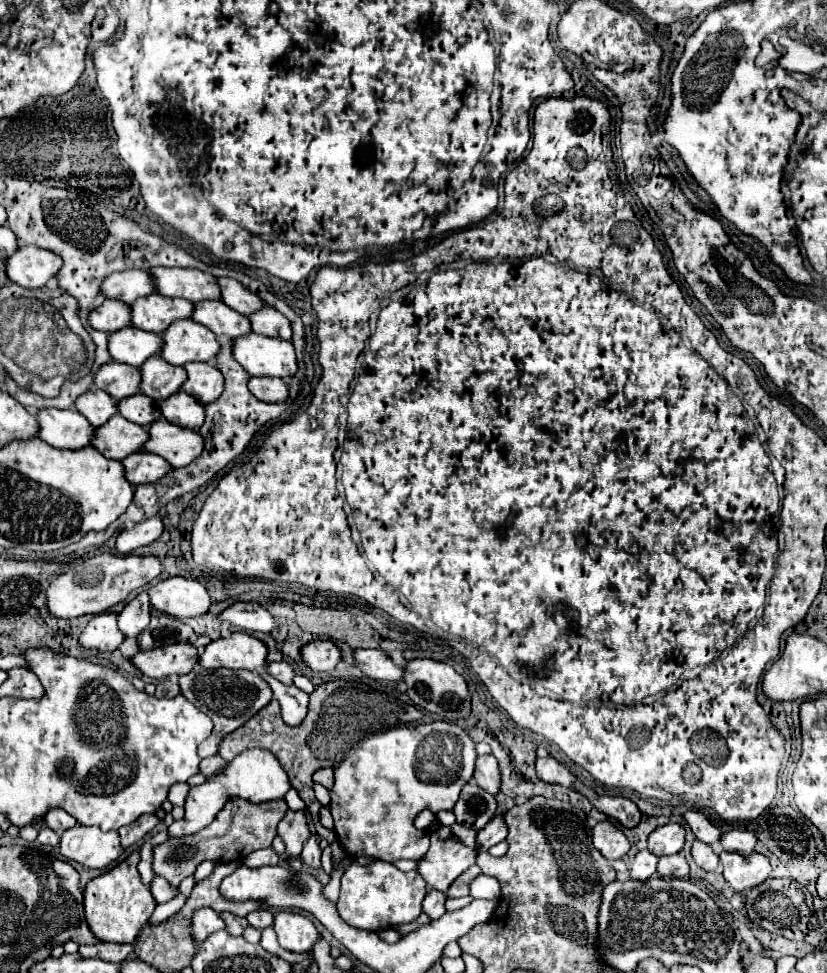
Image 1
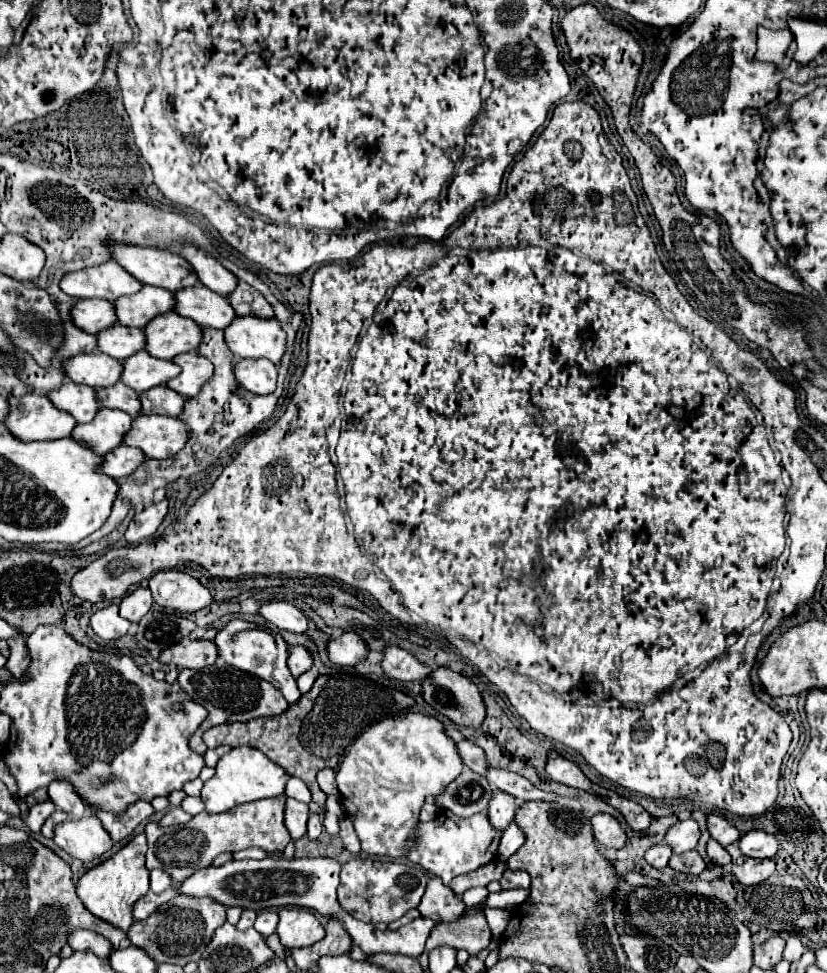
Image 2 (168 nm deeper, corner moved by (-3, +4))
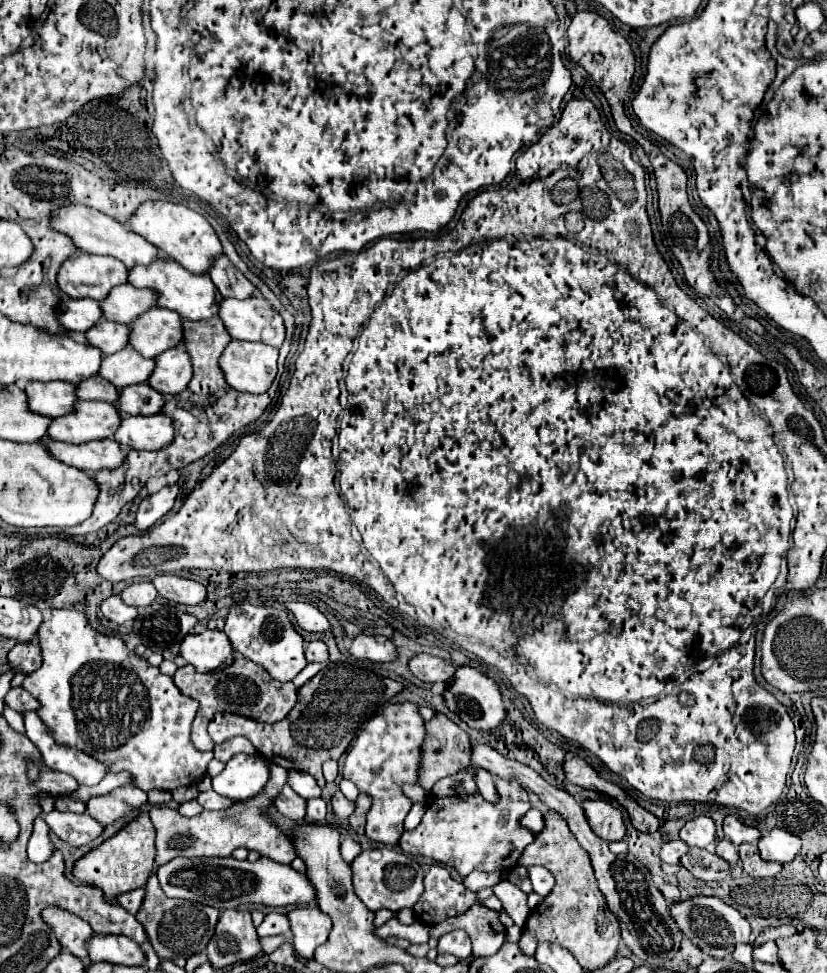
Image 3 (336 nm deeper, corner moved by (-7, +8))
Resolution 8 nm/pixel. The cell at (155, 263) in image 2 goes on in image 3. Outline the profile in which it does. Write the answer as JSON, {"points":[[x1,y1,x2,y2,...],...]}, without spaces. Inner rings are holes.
{"points":[[83,205,61,207,53,217,53,227,59,229,61,233,67,233,79,249,87,253,95,253,95,255,111,255,119,259,127,269,133,269,137,265,151,265,155,259,159,259,157,247,145,241,141,235,133,233,127,225,121,225,115,219]]}

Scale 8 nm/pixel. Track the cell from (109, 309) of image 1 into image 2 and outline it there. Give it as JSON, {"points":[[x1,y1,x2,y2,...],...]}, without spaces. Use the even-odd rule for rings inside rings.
{"points":[[81,299,73,305,71,319,73,319,73,325,77,325,81,331,97,335,99,331,115,323,115,307,109,301]]}

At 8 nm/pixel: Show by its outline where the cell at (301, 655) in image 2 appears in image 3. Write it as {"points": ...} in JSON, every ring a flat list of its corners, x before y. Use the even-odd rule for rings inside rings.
{"points":[[311,641,311,643,307,643,305,657,307,657,307,661,325,663,327,661,327,645,323,641]]}

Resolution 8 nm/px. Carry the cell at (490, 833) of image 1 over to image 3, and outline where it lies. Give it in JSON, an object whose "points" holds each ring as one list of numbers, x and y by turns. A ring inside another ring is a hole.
{"points":[[479,769,477,773,477,785,479,785,479,793,483,795,485,801,497,801,499,799,499,791,495,787,495,781,493,781,493,775,487,773,485,769]]}

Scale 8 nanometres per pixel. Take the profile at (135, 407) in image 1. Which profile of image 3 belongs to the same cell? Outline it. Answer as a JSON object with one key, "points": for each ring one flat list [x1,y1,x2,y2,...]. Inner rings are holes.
{"points":[[91,377,87,381,81,381,77,385,77,389,79,389,79,399,105,401,105,403,111,403,111,405,115,405,117,399,119,399,119,389,103,377]]}

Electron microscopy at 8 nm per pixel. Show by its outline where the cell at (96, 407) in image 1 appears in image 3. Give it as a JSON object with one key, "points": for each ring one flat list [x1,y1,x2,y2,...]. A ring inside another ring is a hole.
{"points":[[31,381,27,383,25,393,31,401,31,409,39,409,39,413,53,419,75,411,77,387,67,381]]}

